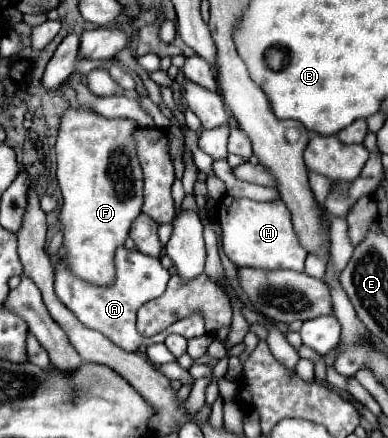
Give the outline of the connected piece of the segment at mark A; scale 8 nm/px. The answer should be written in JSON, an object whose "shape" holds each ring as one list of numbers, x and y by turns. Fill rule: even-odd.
{"shape":[[123,245,115,251,115,281,107,287,97,287,91,285,83,279,79,279,77,275,73,275,67,269,67,251,65,247,59,247,57,257,53,259,53,267,55,267,55,293,61,299,61,303,65,303,79,319,83,325,101,331,105,337,109,337,115,345,119,345,125,351,137,351,139,345,153,345,153,343,163,343,167,335,177,333,183,335,185,339,193,339,193,337,201,337,205,335,205,319,201,313,191,313,187,317,183,317,181,321,175,321,173,325,169,325,165,331,161,331,155,337,141,337,135,329,135,315,137,309,147,303,149,299,159,297,169,281,169,271,163,269,163,265,159,263,159,259,147,257,139,251,129,251]]}

